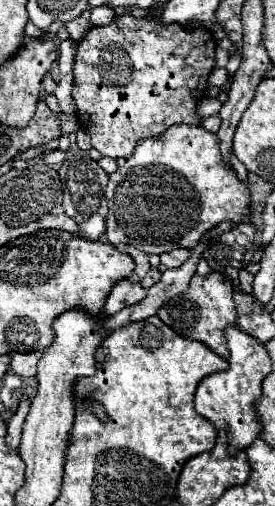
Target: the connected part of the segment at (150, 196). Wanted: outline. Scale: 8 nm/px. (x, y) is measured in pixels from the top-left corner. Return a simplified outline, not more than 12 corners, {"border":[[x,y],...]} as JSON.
{"border":[[177,124],[109,176],[107,240],[195,248],[251,214],[219,138]]}

